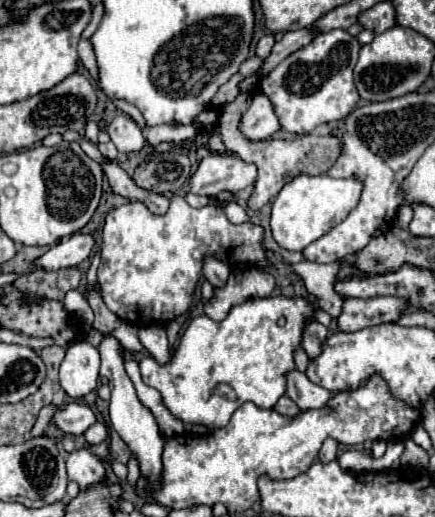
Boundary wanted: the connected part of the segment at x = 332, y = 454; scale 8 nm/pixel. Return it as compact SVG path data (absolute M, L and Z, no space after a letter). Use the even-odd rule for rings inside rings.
M325 439L325 441L323 441L323 447L321 447L321 451L319 451L319 461L321 461L321 463L333 461L333 459L337 457L337 447L339 447L339 443L337 443L335 439Z

